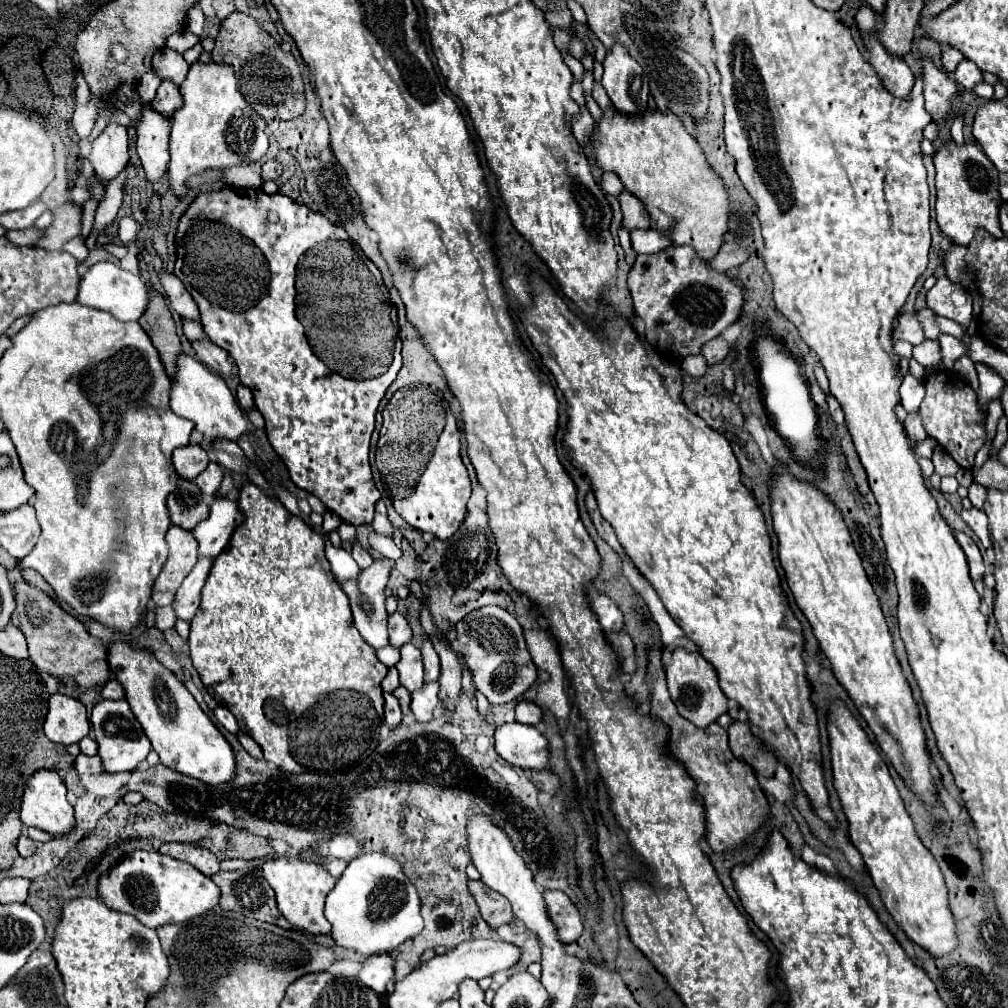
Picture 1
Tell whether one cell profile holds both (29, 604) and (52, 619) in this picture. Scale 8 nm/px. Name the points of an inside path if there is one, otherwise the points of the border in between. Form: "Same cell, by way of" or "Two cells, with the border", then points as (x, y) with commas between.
Same cell, by way of (37, 613)

